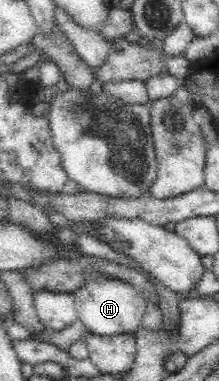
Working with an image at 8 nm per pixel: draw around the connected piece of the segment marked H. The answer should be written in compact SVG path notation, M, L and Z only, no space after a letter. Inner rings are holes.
M90 278L84 287L74 292L77 319L84 324L87 332L100 336L133 333L140 325L148 302L131 284L117 278Z

